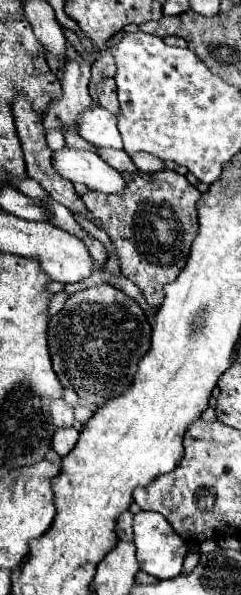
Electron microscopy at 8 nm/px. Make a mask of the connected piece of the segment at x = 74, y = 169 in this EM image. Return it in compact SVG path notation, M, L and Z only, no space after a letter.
M65 146L63 150L53 154L53 166L63 178L81 182L89 190L97 190L103 194L121 194L125 190L123 176L95 152Z

